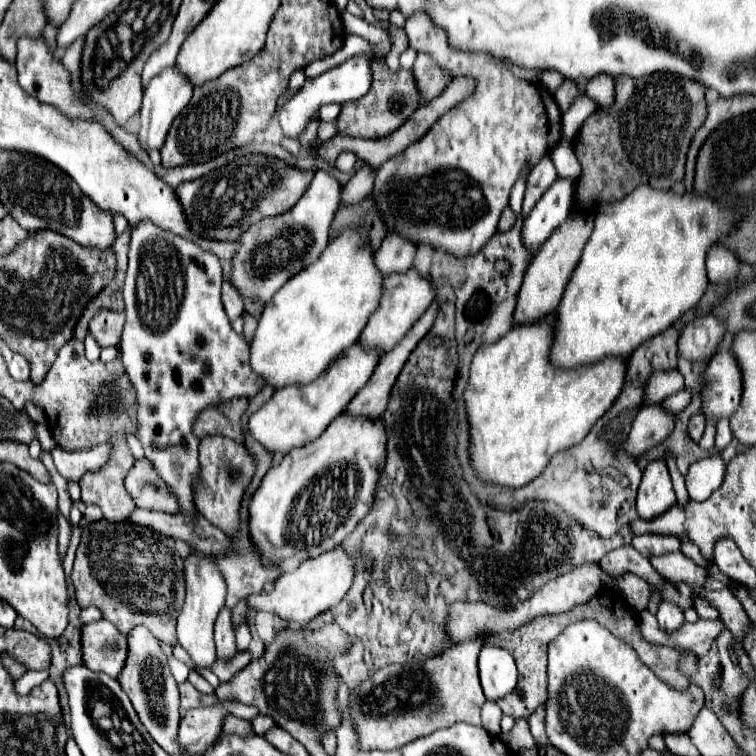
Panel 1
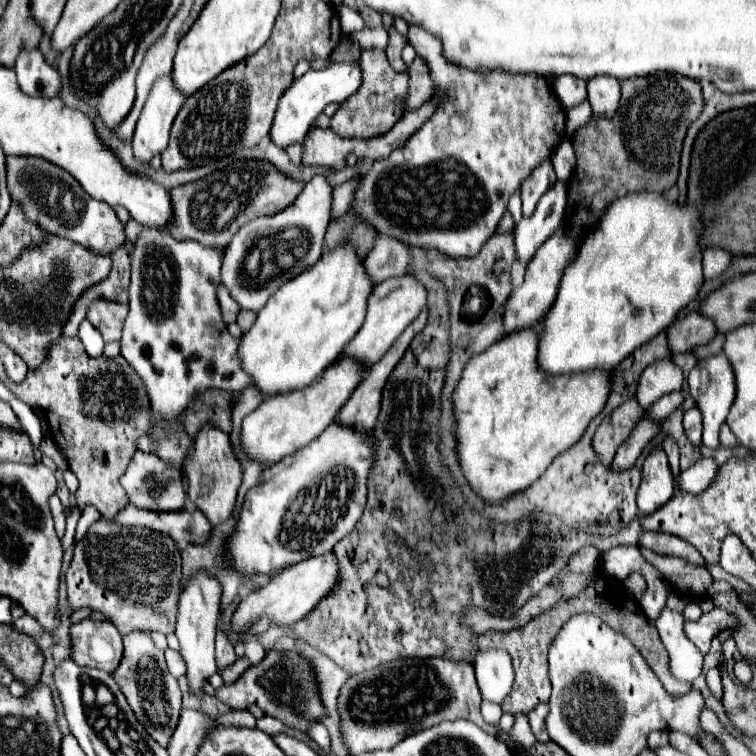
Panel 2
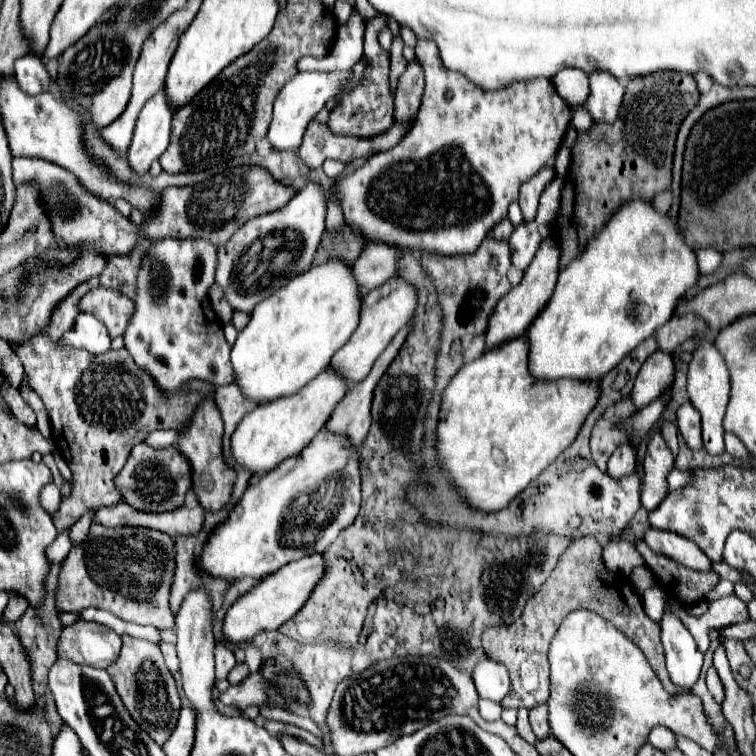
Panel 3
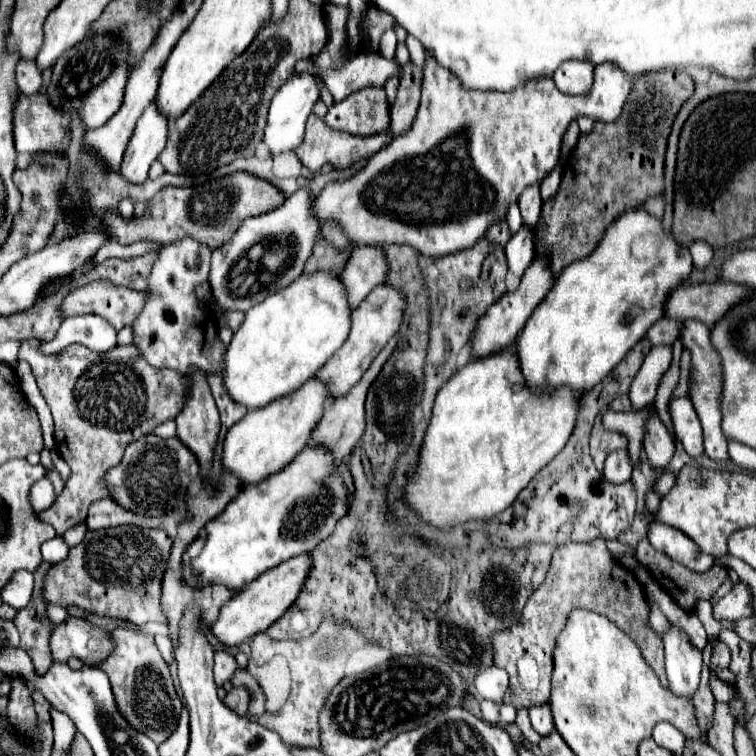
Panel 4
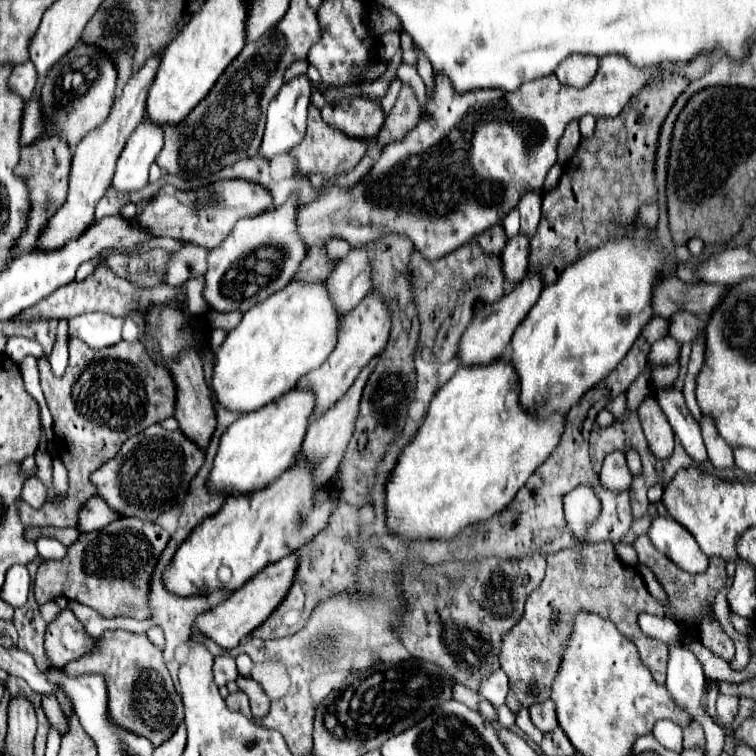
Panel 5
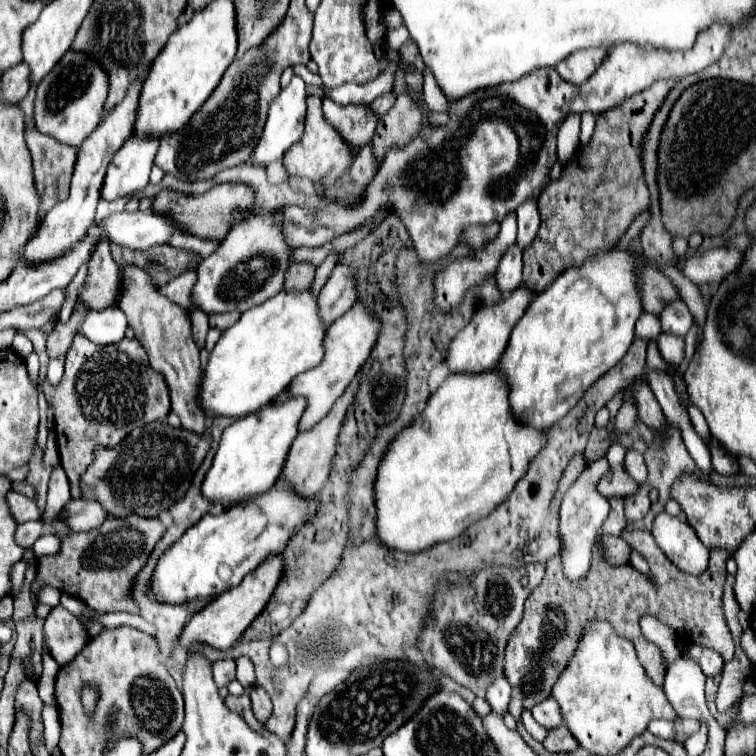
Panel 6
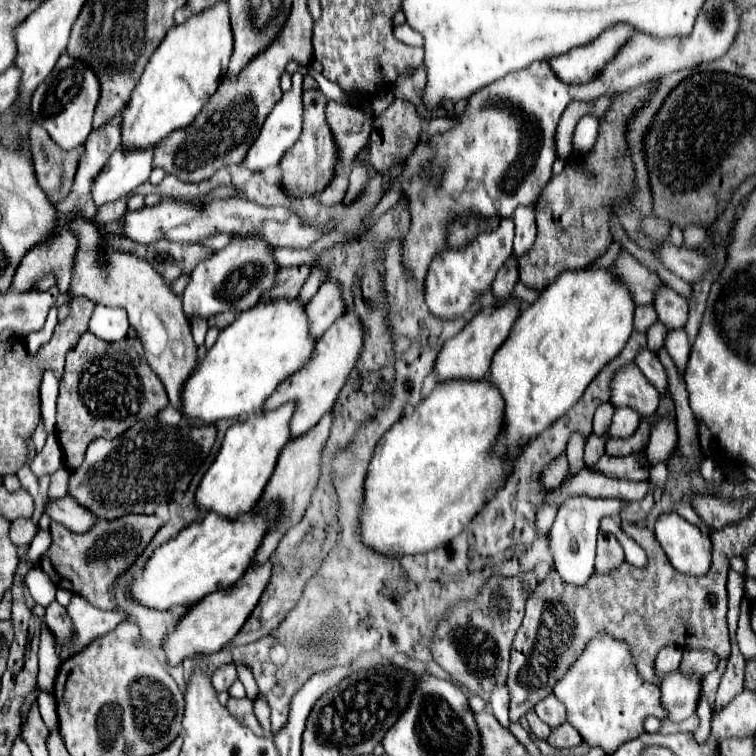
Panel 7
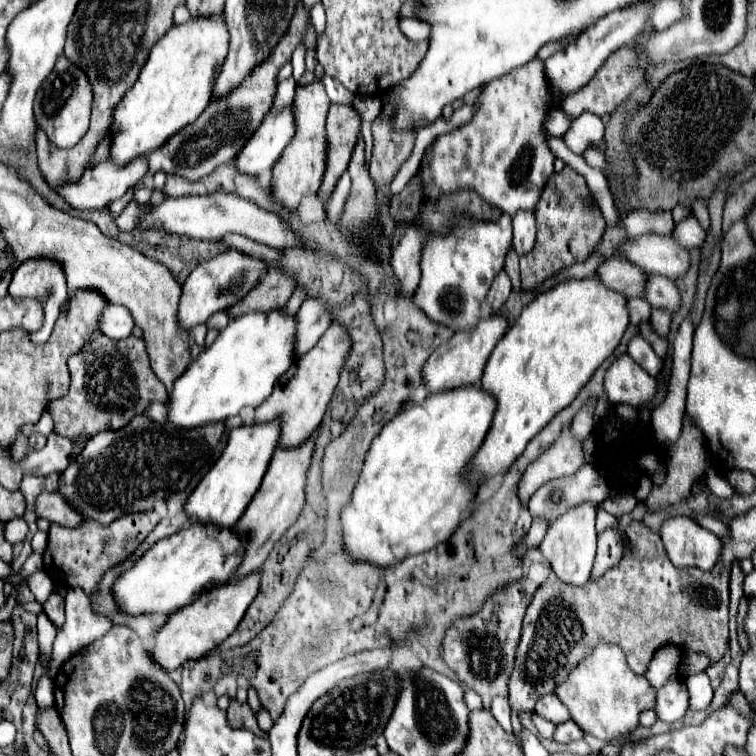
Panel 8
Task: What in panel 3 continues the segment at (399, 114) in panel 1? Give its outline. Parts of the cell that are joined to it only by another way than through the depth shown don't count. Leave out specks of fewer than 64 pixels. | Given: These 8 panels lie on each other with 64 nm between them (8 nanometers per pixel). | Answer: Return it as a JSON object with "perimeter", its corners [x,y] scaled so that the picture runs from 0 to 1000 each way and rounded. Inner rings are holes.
{"perimeter":[[[501,19],[484,30],[481,44],[481,77],[487,79],[487,90],[479,98],[474,114],[455,124],[450,138],[437,148],[434,167],[439,175],[452,180],[474,180],[474,183],[492,183],[503,175],[511,175],[521,164],[521,122],[516,116],[516,82],[513,69],[503,63],[500,45],[512,36],[513,21]]]}

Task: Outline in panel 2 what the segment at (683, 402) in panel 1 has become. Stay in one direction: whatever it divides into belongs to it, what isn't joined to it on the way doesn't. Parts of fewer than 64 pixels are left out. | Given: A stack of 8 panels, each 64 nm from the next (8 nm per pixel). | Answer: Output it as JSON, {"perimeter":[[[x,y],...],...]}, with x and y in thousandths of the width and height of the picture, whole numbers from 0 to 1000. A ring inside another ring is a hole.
{"perimeter":[[[889,519],[876,524],[862,540],[854,542],[854,550],[865,553],[865,556],[878,556],[884,553],[894,540],[899,540],[899,534],[905,532],[905,519]]]}

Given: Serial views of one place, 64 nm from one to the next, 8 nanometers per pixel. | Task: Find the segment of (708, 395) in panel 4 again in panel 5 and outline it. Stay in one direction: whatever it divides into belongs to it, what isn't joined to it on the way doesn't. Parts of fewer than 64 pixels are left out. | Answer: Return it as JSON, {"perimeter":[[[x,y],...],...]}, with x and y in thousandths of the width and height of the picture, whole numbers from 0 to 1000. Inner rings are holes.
{"perimeter":[[[897,413],[892,421],[886,421],[886,444],[899,455],[915,455],[921,447],[931,444],[931,437],[934,423],[926,423],[913,413]],[[929,548],[926,566],[929,566],[931,587],[937,595],[937,608],[944,614],[944,619],[971,619],[968,593],[950,577],[947,561],[942,561],[942,550]]]}

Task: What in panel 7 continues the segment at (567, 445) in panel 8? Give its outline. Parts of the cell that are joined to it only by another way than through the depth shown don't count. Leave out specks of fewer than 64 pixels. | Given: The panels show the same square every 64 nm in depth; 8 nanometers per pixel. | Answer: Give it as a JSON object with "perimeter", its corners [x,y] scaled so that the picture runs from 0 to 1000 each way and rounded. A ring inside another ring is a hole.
{"perimeter":[[[743,603],[743,606],[733,608],[733,611],[722,619],[722,624],[720,624],[720,630],[717,630],[720,643],[722,643],[722,646],[738,646],[738,640],[743,638],[743,632],[746,632],[749,622],[751,622],[749,603]]]}

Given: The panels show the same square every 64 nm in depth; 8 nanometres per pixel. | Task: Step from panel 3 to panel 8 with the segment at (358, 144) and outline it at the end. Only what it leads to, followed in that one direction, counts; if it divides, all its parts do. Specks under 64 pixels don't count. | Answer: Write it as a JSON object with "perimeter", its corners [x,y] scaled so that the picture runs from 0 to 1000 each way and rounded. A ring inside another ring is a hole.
{"perimeter":[[[418,103],[418,108],[407,114],[394,114],[392,116],[392,130],[389,130],[389,148],[392,148],[392,180],[389,185],[376,196],[370,212],[362,217],[362,262],[373,272],[392,278],[402,257],[421,257],[426,235],[429,235],[429,222],[431,222],[431,151],[434,151],[437,132],[429,122],[426,108]]]}

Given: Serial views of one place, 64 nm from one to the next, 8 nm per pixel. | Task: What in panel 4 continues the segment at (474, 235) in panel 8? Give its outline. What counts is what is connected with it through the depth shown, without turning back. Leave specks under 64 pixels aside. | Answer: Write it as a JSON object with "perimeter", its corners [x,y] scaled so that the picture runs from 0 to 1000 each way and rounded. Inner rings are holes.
{"perimeter":[[[677,270],[672,283],[669,283],[669,294],[675,296],[675,304],[677,307],[685,307],[688,299],[690,299],[690,286],[688,286],[688,278],[685,278],[685,270]]]}

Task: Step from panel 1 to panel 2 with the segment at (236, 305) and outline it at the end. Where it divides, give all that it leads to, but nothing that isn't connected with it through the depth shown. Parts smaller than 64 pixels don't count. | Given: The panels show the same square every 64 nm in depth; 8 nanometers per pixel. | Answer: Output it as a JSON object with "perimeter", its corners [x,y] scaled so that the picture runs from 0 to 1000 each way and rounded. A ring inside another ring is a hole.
{"perimeter":[[[296,376],[288,381],[288,397],[291,397],[291,407],[294,407],[294,418],[296,418],[296,426],[304,429],[304,426],[312,426],[315,421],[315,413],[317,413],[317,405],[310,402],[302,381],[296,381]]]}

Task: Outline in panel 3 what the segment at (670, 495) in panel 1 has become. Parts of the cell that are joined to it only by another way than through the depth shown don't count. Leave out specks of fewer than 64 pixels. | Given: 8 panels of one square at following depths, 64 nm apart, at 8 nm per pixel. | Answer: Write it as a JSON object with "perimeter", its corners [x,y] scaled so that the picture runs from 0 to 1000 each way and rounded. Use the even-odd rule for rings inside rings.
{"perimeter":[[[865,574],[857,585],[854,606],[852,606],[852,635],[849,635],[849,669],[862,677],[873,669],[873,664],[884,653],[884,638],[881,630],[892,619],[889,598],[884,595],[876,574]]]}

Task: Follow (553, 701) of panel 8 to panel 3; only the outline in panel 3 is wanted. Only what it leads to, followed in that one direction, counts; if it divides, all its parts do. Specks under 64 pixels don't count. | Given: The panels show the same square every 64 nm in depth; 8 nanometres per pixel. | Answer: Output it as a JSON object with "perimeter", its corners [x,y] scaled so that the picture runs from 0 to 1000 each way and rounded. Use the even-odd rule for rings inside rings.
{"perimeter":[[[714,931],[701,939],[701,958],[712,979],[720,979],[728,974],[728,960],[725,960],[725,934]]]}

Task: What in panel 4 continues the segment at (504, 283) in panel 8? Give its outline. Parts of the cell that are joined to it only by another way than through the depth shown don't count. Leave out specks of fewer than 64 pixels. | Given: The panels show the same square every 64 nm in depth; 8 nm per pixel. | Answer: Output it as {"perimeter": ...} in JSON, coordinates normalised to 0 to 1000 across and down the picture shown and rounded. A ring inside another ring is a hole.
{"perimeter":[[[690,299],[669,323],[669,341],[672,354],[680,362],[693,362],[693,357],[704,349],[709,336],[704,333],[704,307],[706,302]]]}

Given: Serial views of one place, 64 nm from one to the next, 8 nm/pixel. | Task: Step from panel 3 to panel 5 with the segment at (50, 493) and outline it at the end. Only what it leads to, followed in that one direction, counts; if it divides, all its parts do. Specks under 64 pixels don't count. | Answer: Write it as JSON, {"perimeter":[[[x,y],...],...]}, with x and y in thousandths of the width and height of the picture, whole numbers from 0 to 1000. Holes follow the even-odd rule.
{"perimeter":[[[42,632],[34,638],[34,643],[29,648],[29,661],[34,667],[40,667],[42,672],[56,672],[61,659],[63,659],[63,646],[58,638],[53,638],[50,632]]]}

